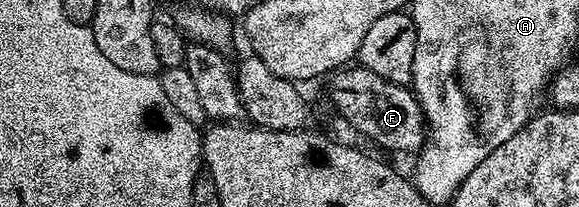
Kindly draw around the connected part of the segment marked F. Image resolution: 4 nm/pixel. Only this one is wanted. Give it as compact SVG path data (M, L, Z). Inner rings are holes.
M347 65L333 72L328 81L335 109L356 130L363 131L388 151L417 153L422 150L428 139L426 118L422 115L423 107L409 86L388 81L380 77L380 73L372 73L372 69L361 65Z

